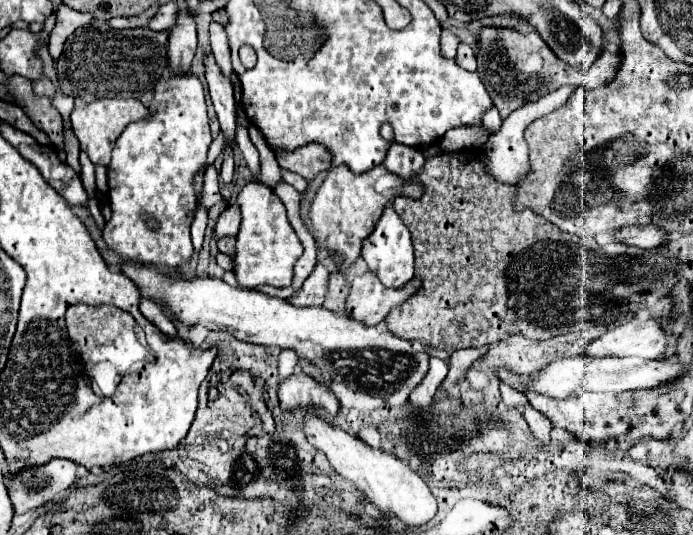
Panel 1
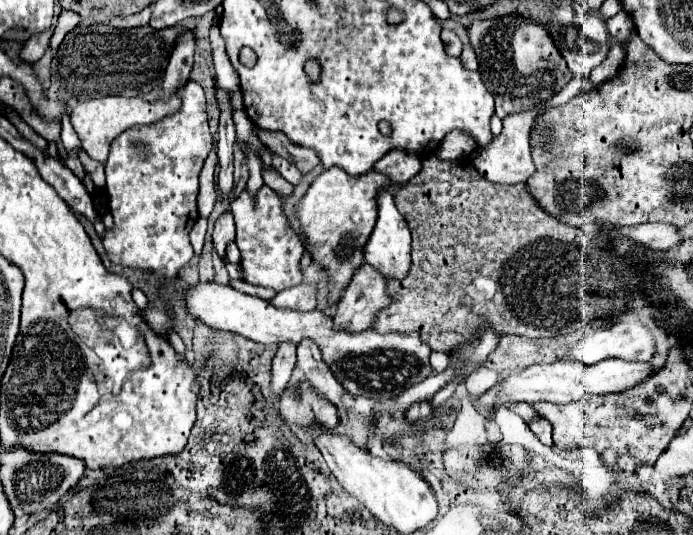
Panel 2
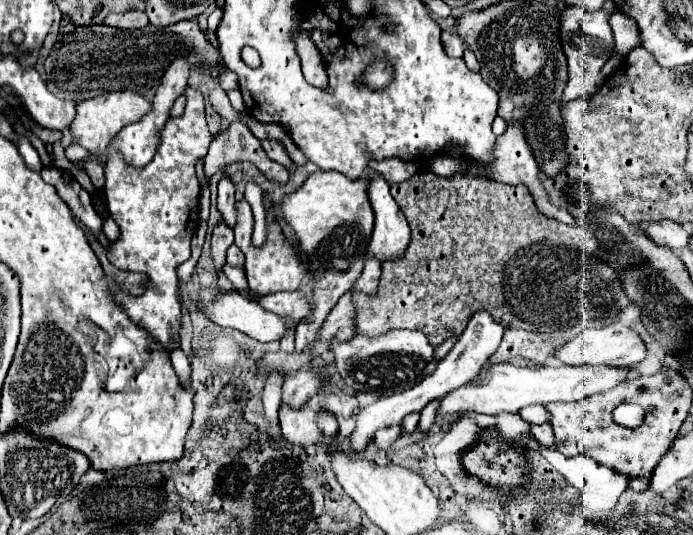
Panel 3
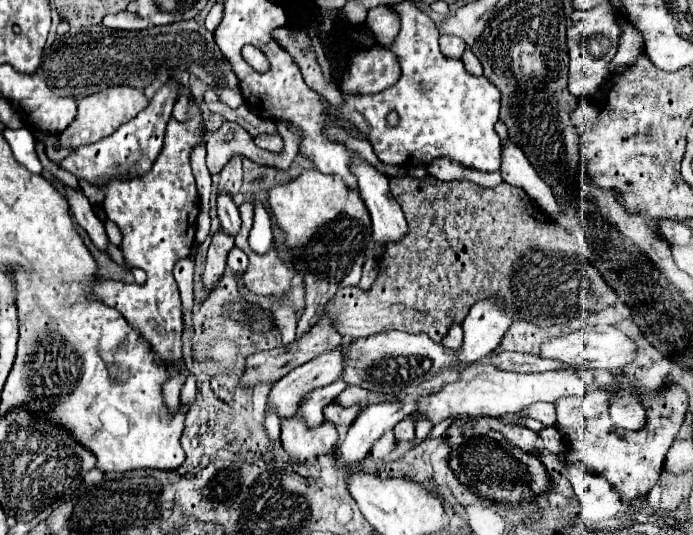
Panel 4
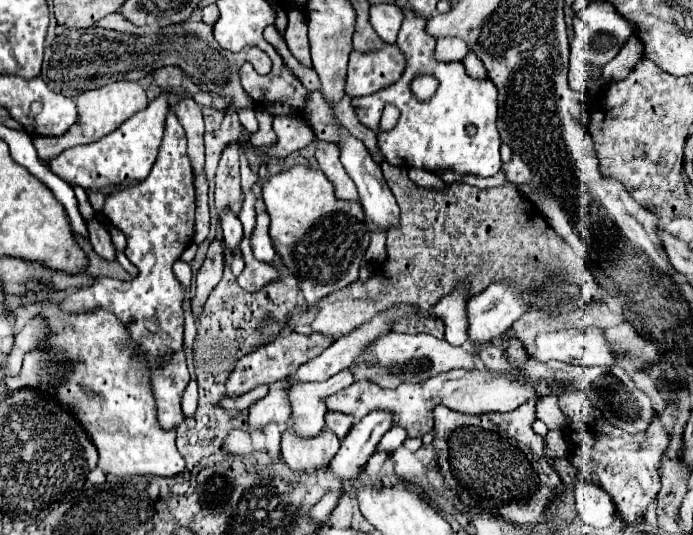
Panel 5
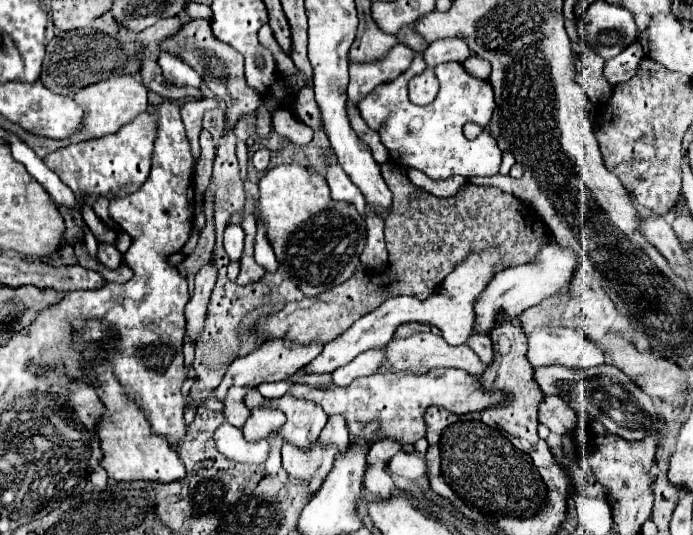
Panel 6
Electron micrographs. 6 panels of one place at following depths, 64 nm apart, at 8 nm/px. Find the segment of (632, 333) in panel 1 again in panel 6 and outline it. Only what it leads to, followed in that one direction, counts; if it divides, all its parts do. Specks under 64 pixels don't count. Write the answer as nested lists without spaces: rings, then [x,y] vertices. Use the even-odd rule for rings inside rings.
[[[536,328],[528,334],[528,362],[538,366],[568,366],[568,368],[590,368],[606,362],[604,354],[582,330],[574,328]]]

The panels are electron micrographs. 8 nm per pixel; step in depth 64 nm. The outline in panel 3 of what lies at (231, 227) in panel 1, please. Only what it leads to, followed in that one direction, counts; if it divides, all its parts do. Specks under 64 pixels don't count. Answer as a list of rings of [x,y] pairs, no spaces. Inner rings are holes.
[[[220,222],[214,232],[212,232],[212,264],[214,264],[214,270],[222,270],[224,264],[226,264],[226,250],[234,244],[234,230],[228,228],[224,222]]]

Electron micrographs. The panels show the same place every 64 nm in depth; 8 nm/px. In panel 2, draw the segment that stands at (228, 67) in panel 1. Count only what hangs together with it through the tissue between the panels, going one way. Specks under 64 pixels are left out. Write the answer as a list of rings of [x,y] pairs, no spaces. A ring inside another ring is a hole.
[[[214,28],[214,40],[212,40],[212,54],[214,54],[214,66],[216,66],[216,84],[222,90],[234,92],[238,90],[238,74],[232,68],[226,50],[224,50],[224,40],[218,34],[218,28]]]

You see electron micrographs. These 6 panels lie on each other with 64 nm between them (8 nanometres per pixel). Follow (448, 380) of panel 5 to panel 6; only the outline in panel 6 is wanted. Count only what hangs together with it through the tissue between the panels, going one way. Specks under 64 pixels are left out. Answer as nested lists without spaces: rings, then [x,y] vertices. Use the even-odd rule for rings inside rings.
[[[432,368],[426,374],[414,374],[414,372],[386,372],[378,376],[366,376],[356,378],[350,386],[326,386],[326,388],[314,388],[308,384],[292,384],[290,394],[298,400],[316,402],[322,406],[326,416],[340,414],[346,418],[350,440],[360,438],[360,430],[364,424],[378,422],[378,432],[368,440],[368,444],[374,444],[384,438],[392,438],[398,444],[414,444],[416,440],[424,438],[424,420],[422,414],[428,406],[440,406],[450,412],[474,412],[484,410],[494,404],[500,404],[504,396],[500,392],[482,392],[480,382],[476,376],[470,376],[464,370],[456,368]]]

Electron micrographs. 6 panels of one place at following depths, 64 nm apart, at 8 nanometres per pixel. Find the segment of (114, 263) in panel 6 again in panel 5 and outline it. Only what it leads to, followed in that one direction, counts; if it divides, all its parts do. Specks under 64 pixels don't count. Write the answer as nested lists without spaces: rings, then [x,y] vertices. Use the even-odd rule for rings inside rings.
[[[96,220],[88,222],[88,230],[90,230],[90,238],[92,238],[92,248],[96,250],[96,254],[108,262],[116,260],[116,248],[110,240],[110,234],[104,226],[100,226]]]

